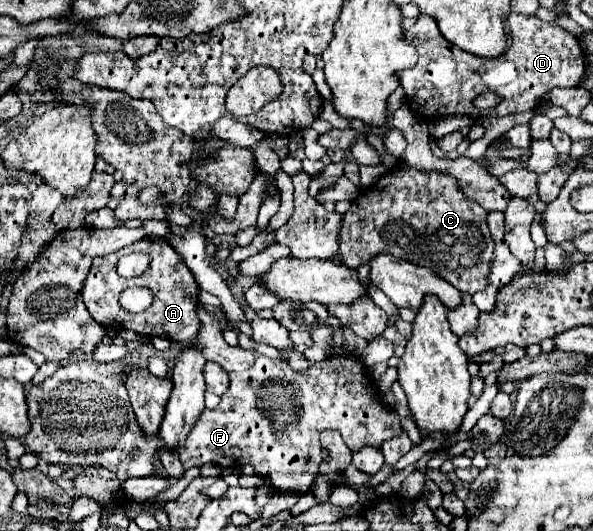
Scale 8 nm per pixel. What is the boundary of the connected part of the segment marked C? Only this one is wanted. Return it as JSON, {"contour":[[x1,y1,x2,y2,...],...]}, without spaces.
{"contour":[[401,163,351,201,351,209,343,213,341,221,339,251,351,269,369,263,379,253,391,253,429,267,459,291,475,293,487,285,485,275,495,247,485,219,487,211,467,199,453,177,417,171]]}

